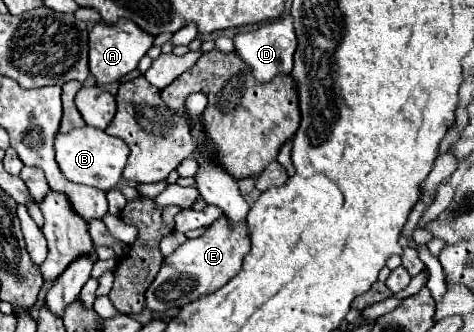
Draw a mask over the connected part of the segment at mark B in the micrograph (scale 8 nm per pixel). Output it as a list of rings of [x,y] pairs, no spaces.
[[[85,125],[81,129],[73,129],[65,135],[57,135],[55,153],[57,153],[59,169],[69,181],[109,191],[121,179],[121,171],[123,171],[127,157],[129,157],[129,147],[121,139],[111,137],[101,129]]]

